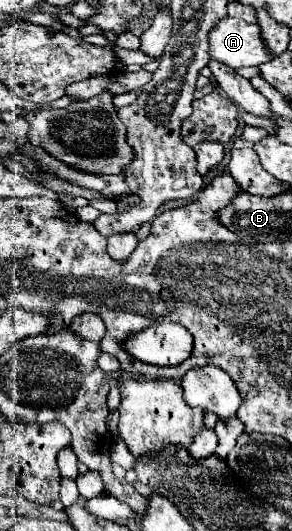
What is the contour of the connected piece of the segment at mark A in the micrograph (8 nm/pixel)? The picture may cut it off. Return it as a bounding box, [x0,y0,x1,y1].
[210,17,276,69]

